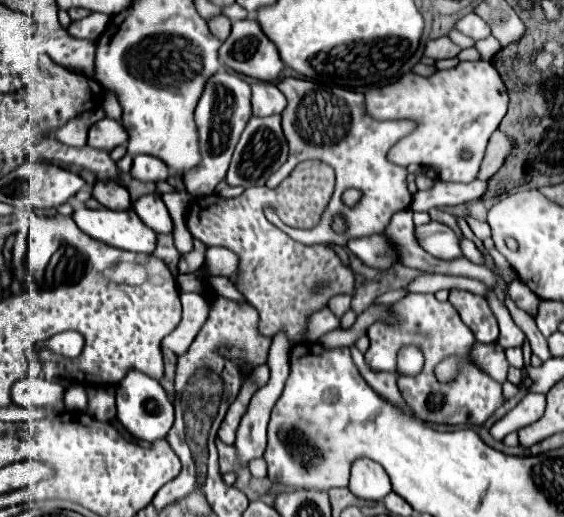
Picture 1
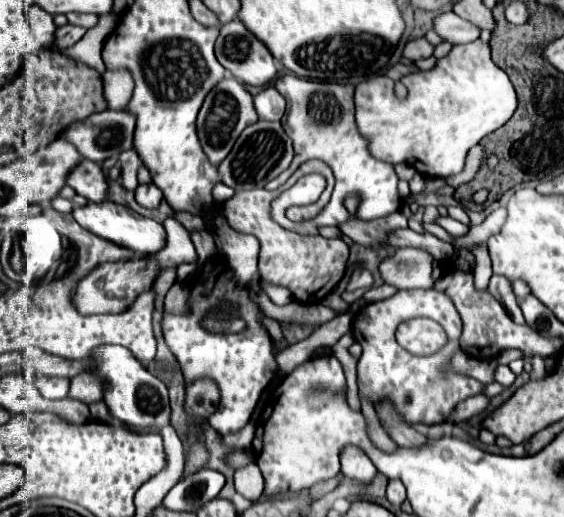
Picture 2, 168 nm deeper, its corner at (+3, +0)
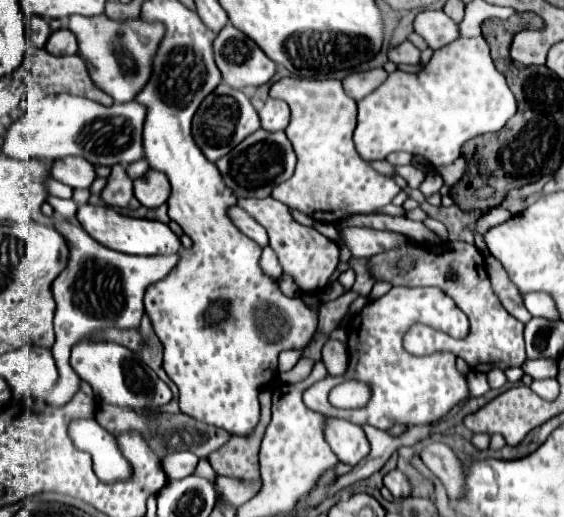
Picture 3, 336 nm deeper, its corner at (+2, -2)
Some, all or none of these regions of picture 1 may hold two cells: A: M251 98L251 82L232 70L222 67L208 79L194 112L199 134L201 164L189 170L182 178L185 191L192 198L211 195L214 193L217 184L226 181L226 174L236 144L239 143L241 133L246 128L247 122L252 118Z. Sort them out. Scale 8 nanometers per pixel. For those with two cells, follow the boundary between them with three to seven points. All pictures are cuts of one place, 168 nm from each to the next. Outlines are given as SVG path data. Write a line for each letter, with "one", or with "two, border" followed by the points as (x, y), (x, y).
A: one

